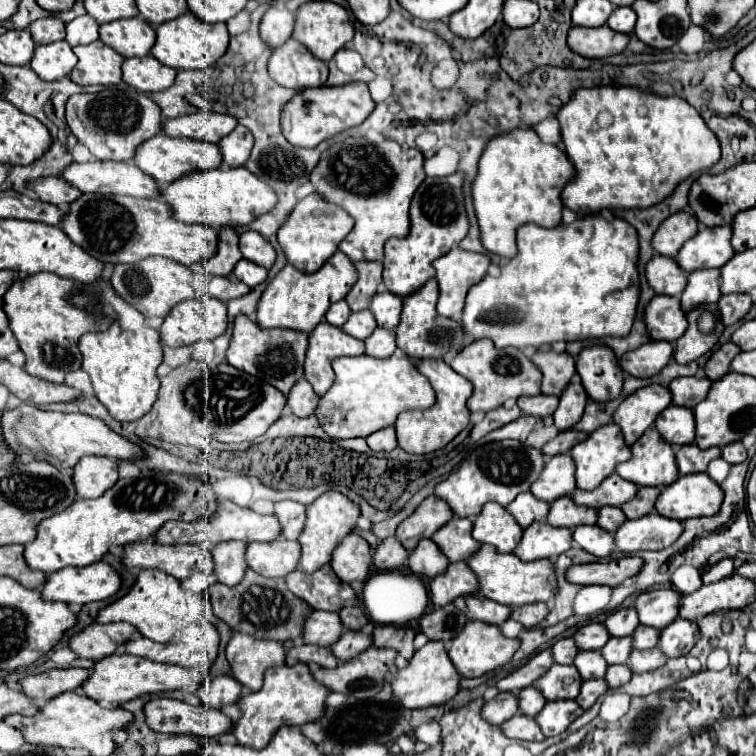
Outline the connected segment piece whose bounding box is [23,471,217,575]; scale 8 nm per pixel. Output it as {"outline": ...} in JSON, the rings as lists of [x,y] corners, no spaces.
{"outline":[[[167,471],[141,473],[135,479],[119,479],[111,489],[107,489],[97,499],[77,499],[65,511],[51,515],[51,517],[43,519],[41,523],[37,523],[37,527],[35,527],[37,535],[31,543],[25,545],[23,557],[31,569],[43,571],[47,575],[53,571],[59,571],[63,567],[71,567],[71,565],[73,567],[85,567],[85,565],[91,565],[95,561],[101,561],[111,545],[121,547],[121,545],[133,543],[137,539],[149,539],[165,521],[171,521],[171,519],[181,519],[181,521],[205,519],[205,517],[211,517],[215,509],[217,509],[217,501],[215,501],[215,493],[213,493],[209,481],[203,481],[203,479],[191,481],[191,477],[167,473]]]}

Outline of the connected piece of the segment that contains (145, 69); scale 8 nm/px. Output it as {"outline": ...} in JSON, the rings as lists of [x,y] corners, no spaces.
{"outline":[[[153,55],[131,57],[123,63],[123,81],[141,93],[165,91],[173,85],[175,77],[177,71],[173,67],[163,65]]]}

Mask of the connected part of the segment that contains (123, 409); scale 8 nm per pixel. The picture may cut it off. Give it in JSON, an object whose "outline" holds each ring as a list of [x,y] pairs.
{"outline":[[[101,277],[93,285],[81,285],[81,289],[85,291],[79,291],[71,297],[73,305],[81,309],[89,307],[89,311],[111,319],[109,329],[81,335],[79,351],[83,355],[83,371],[89,373],[97,399],[109,409],[115,419],[135,421],[143,417],[157,399],[159,379],[155,371],[163,359],[159,333],[145,323],[145,315],[121,299],[121,295],[111,287],[109,279]]]}

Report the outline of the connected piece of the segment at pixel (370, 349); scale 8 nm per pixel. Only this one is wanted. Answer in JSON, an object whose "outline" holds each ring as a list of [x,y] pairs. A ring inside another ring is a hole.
{"outline":[[[375,329],[367,339],[365,339],[365,353],[377,359],[391,357],[395,353],[395,331],[385,331],[385,329]]]}

